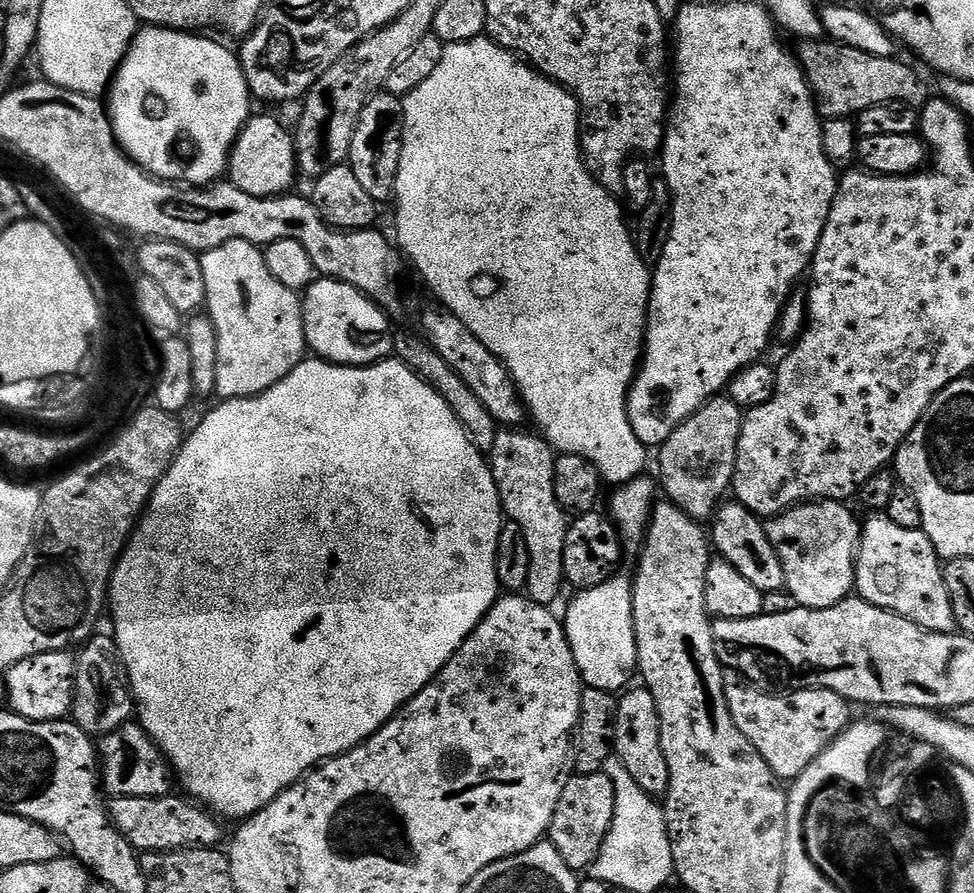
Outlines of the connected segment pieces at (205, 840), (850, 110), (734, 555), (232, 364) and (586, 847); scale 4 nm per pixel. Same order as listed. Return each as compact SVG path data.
M169 794L167 796L151 796L150 798L126 798L117 796L107 805L110 823L131 842L137 853L145 852L173 852L179 848L216 848L224 832L220 829L221 821L213 813L209 812L203 804L196 803L187 795Z
M827 38L805 39L800 45L800 67L804 70L808 87L824 120L856 118L870 106L882 106L890 102L906 102L920 110L930 99L927 82L896 56L878 58L874 54L866 54L866 50L837 44Z
M738 502L728 503L721 503L710 524L710 540L715 551L716 548L720 551L717 552L719 559L730 562L734 570L739 570L752 585L758 586L758 590L764 593L785 591L786 574L782 570L782 561L768 537L765 521Z
M231 240L200 256L202 278L206 278L206 315L218 334L218 382L215 395L221 401L256 396L282 382L306 356L304 305L294 290L282 286L266 266L263 251L245 240Z
M607 771L569 776L566 790L562 790L562 798L558 798L546 840L554 846L554 850L558 850L558 854L562 854L562 862L566 862L573 872L580 874L583 868L584 871L591 869L598 858L614 818L615 797L614 782Z

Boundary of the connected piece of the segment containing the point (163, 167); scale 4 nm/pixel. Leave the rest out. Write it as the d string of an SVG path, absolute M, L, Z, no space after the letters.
M141 27L117 68L106 96L108 117L112 119L120 149L148 175L185 186L211 186L227 173L228 155L254 112L254 97L248 89L239 55L204 36L207 35L192 30Z

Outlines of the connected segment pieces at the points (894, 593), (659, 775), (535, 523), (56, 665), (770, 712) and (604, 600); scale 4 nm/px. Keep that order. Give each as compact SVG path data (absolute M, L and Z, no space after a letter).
M887 511L872 512L863 517L854 592L860 599L898 614L928 632L957 631L940 555L923 530L911 532L890 522Z
M632 686L617 699L616 705L618 714L614 722L615 759L624 763L626 770L630 770L630 778L634 778L634 782L638 782L638 786L642 786L646 794L657 798L667 796L670 766L666 766L666 754L662 754L662 730L658 718L658 702L654 702L654 694L650 694L650 690L643 686Z
M520 430L497 431L496 441L490 453L490 467L492 477L496 483L496 489L500 495L501 509L511 523L517 524L526 538L526 546L530 549L530 574L528 575L528 586L526 595L535 604L545 606L555 605L560 591L566 588L564 579L564 551L566 550L566 534L570 523L569 513L558 502L554 494L554 466L556 456L554 449L547 440L539 435L531 436L528 432L516 432Z
M68 650L34 654L34 658L22 658L22 662L14 662L14 666L10 666L10 670L3 673L2 680L5 690L8 691L7 707L17 716L30 722L60 722L72 710L72 691L76 685L76 656Z
M728 670L724 674L724 693L726 706L730 706L730 718L734 718L734 726L738 726L738 730L746 734L746 742L750 742L750 746L754 746L754 750L762 754L766 766L780 782L791 782L800 776L802 770L806 770L806 766L810 766L810 762L818 758L818 754L825 752L854 720L853 705L834 694L834 690L825 688L802 688L789 691L789 696L771 696L768 690L753 686L739 672Z
M617 574L602 586L585 588L575 595L568 604L568 613L563 613L562 623L580 679L587 687L619 693L629 687L628 679L637 671L632 580Z

